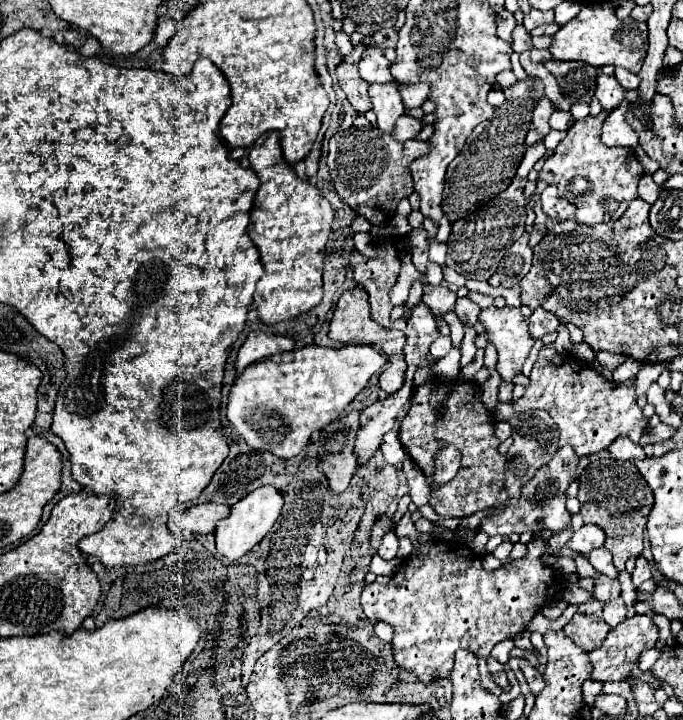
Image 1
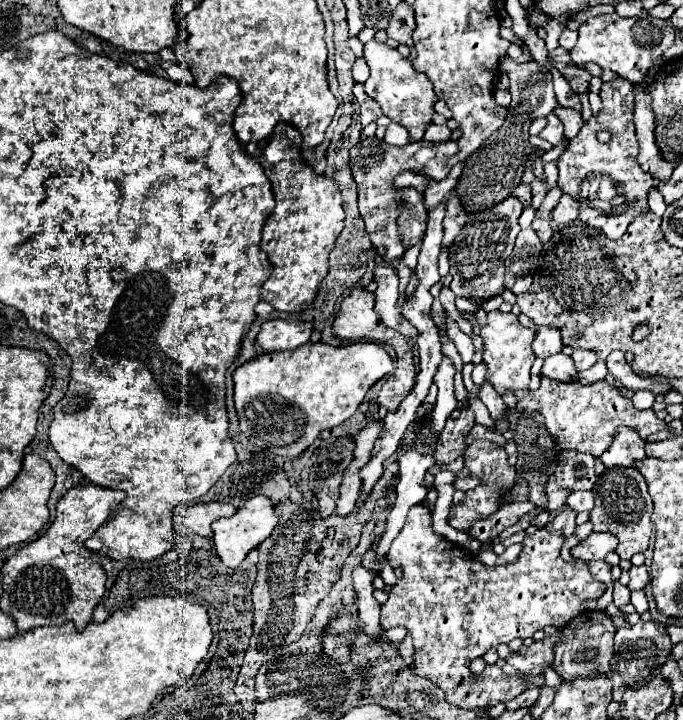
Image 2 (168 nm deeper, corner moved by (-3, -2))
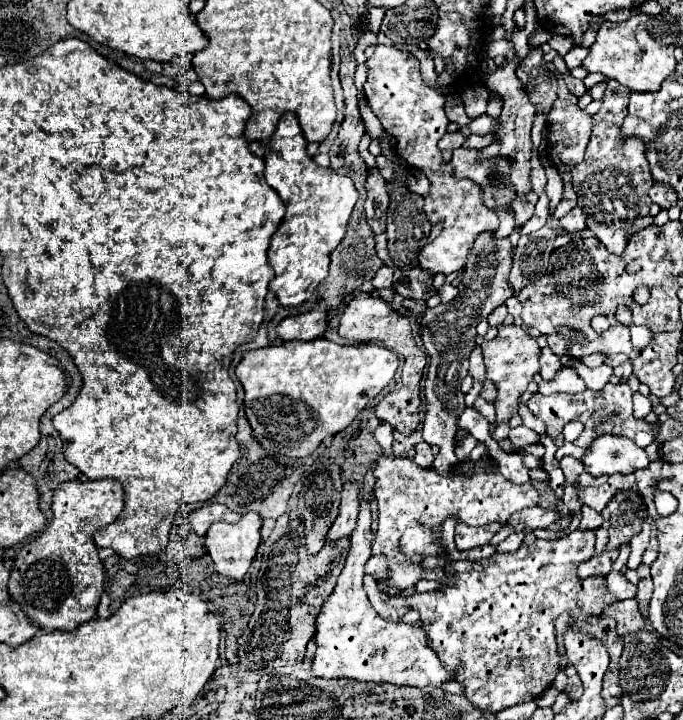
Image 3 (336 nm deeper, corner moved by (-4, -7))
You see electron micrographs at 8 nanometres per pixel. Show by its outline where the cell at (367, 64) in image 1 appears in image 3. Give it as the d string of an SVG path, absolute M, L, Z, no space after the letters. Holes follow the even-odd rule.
M377 44L373 56L367 60L369 76L365 82L365 96L371 102L371 110L383 124L383 128L397 140L397 154L407 160L409 166L421 170L431 180L431 190L425 196L425 214L431 224L443 222L441 234L427 244L419 254L419 266L433 274L451 274L465 266L467 252L479 232L497 230L499 218L481 200L481 186L467 178L455 178L450 162L441 158L437 148L439 138L447 132L447 116L443 112L445 96L429 88L419 74L419 60L411 52L401 52L391 46Z

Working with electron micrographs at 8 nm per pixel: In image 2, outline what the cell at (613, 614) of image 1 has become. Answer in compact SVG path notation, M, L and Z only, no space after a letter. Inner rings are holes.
M614 581L614 605L622 607L626 603L630 603L630 589L626 585L622 585L620 581Z

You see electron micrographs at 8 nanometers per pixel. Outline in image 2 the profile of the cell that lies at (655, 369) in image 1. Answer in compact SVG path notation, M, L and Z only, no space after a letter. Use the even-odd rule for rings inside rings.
M636 391L632 401L634 401L634 407L640 409L640 411L642 409L652 409L652 405L654 405L654 393L650 393L650 391Z

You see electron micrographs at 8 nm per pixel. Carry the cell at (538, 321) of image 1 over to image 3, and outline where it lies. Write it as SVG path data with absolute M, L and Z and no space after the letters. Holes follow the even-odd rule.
M545 346L545 348L541 350L539 364L541 364L541 376L543 376L543 380L551 380L551 378L555 376L555 372L561 368L559 356L553 354L553 350L551 350L549 346Z

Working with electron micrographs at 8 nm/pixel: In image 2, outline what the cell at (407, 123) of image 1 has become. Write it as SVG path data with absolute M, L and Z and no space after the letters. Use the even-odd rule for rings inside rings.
M430 125L426 129L426 135L424 135L424 141L430 141L430 143L444 143L450 139L450 129L446 125Z

